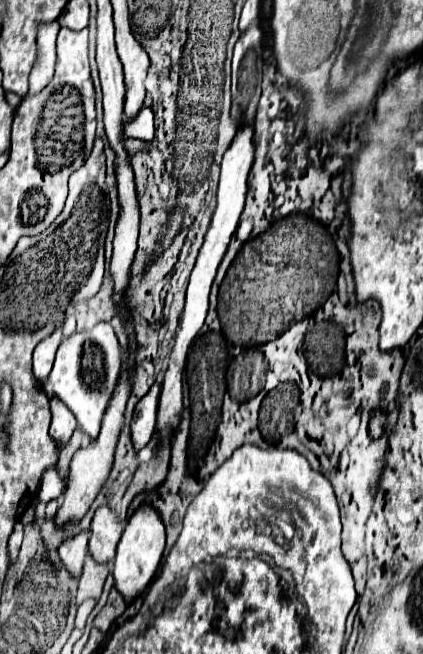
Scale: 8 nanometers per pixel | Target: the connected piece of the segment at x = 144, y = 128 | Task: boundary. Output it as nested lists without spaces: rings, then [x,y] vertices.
[[[142,108],[138,118],[134,122],[126,124],[128,138],[140,138],[140,140],[152,140],[154,138],[154,112],[152,108]]]

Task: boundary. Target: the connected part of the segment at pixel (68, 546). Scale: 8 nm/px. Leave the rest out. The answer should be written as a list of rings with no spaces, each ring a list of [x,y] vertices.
[[[78,534],[74,538],[68,538],[58,548],[60,562],[72,574],[72,578],[82,576],[82,564],[84,564],[84,556],[86,556],[86,546],[88,546],[88,534]]]

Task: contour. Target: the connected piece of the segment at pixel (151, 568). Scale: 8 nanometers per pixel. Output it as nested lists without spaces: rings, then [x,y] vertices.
[[[142,502],[124,528],[124,534],[118,544],[116,566],[114,566],[114,586],[120,590],[126,602],[132,602],[154,578],[162,560],[164,544],[166,544],[166,526],[162,522],[160,512],[152,504]]]

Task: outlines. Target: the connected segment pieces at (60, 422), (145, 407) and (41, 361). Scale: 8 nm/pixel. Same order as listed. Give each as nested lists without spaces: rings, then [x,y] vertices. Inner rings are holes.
[[[56,396],[50,398],[50,408],[52,408],[52,424],[50,424],[50,434],[58,438],[60,444],[66,444],[66,440],[72,436],[76,428],[76,418],[68,410],[68,406],[58,400]]]
[[[156,380],[150,390],[146,392],[146,396],[136,404],[134,410],[134,420],[130,424],[132,428],[132,440],[136,450],[142,450],[152,432],[156,430],[156,414],[158,414],[158,400],[160,400],[160,380]]]
[[[54,330],[54,334],[38,342],[38,346],[34,348],[34,374],[40,382],[46,382],[52,372],[54,356],[56,356],[60,342],[62,342],[62,330]]]

